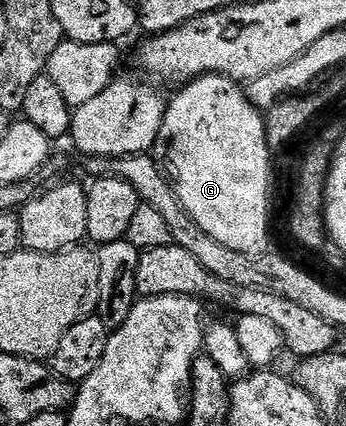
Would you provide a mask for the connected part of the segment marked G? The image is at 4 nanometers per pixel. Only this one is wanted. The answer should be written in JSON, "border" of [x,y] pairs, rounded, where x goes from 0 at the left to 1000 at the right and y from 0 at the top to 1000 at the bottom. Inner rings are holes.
{"border":[[[590,174],[581,183],[566,183],[532,200],[529,211],[503,232],[486,237],[483,261],[465,282],[465,310],[454,336],[457,350],[474,352],[471,371],[465,369],[465,387],[494,423],[512,460],[523,469],[523,479],[535,488],[535,498],[546,498],[546,507],[558,507],[558,516],[569,516],[569,526],[581,526],[590,545],[604,545],[604,554],[616,554],[616,563],[627,563],[636,573],[650,573],[650,582],[673,582],[673,592],[711,592],[720,601],[743,601],[746,596],[775,594],[783,568],[783,549],[772,542],[772,462],[783,455],[783,369],[789,354],[772,340],[772,289],[763,270],[728,249],[714,235],[714,214],[676,183],[653,183],[645,174]]]}

